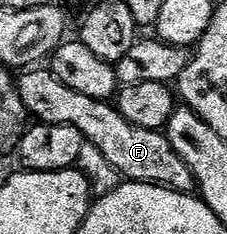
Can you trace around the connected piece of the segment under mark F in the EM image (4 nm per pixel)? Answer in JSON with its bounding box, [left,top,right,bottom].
[19,66,194,193]

